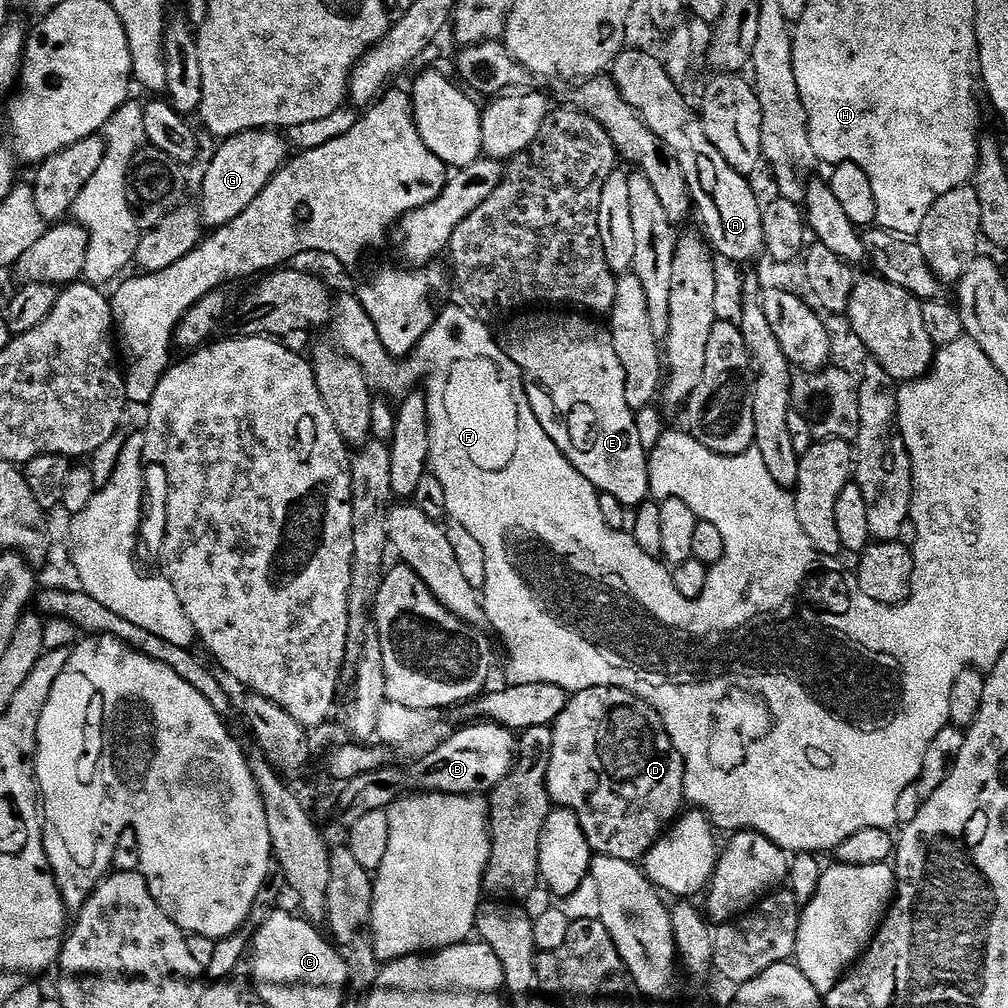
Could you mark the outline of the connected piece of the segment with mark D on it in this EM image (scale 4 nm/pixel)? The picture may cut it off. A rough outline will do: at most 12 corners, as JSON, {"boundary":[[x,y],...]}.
{"boundary":[[626,690],[575,693],[548,795],[593,853],[643,861],[684,759]]}

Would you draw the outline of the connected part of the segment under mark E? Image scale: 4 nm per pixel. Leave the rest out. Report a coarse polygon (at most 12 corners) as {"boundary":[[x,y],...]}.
{"boundary":[[513,319],[504,353],[554,446],[625,508],[649,499],[626,370],[595,319]]}

